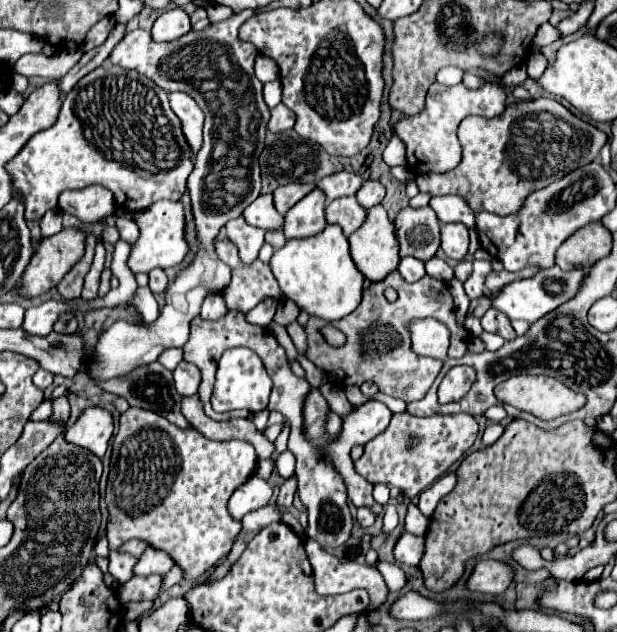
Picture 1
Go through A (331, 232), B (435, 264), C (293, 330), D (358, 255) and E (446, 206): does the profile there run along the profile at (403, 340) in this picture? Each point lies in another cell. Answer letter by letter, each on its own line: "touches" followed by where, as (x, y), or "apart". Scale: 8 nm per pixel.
A: touches (341, 317)
B: touches (436, 278)
C: touches (305, 340)
D: touches (385, 277)
E: apart

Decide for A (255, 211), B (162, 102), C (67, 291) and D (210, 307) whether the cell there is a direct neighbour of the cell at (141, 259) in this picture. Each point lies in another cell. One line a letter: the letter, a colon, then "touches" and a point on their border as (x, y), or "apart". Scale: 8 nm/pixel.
A: apart
B: touches (157, 201)
C: apart
D: apart

